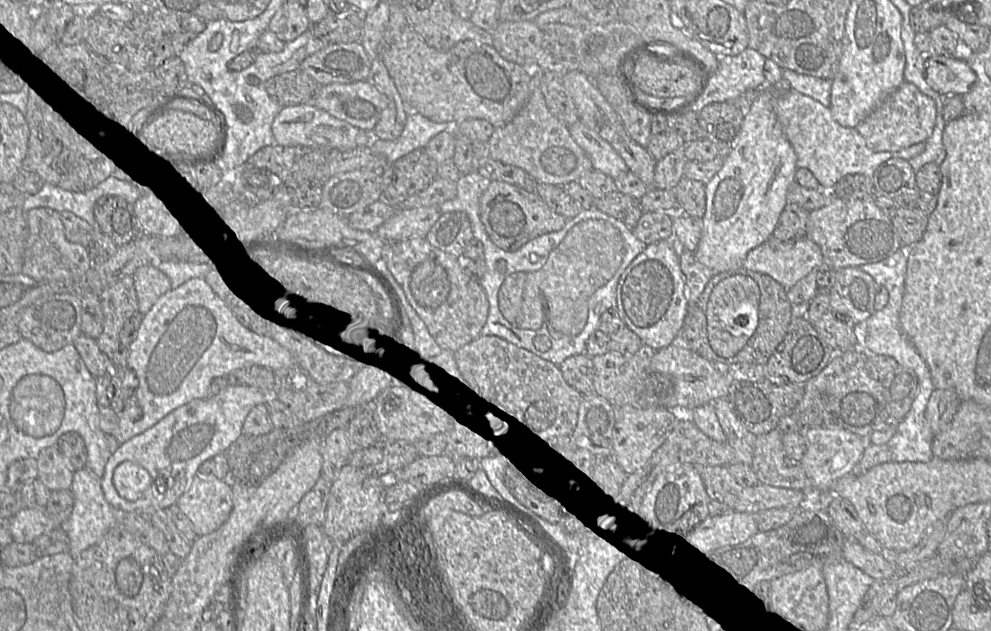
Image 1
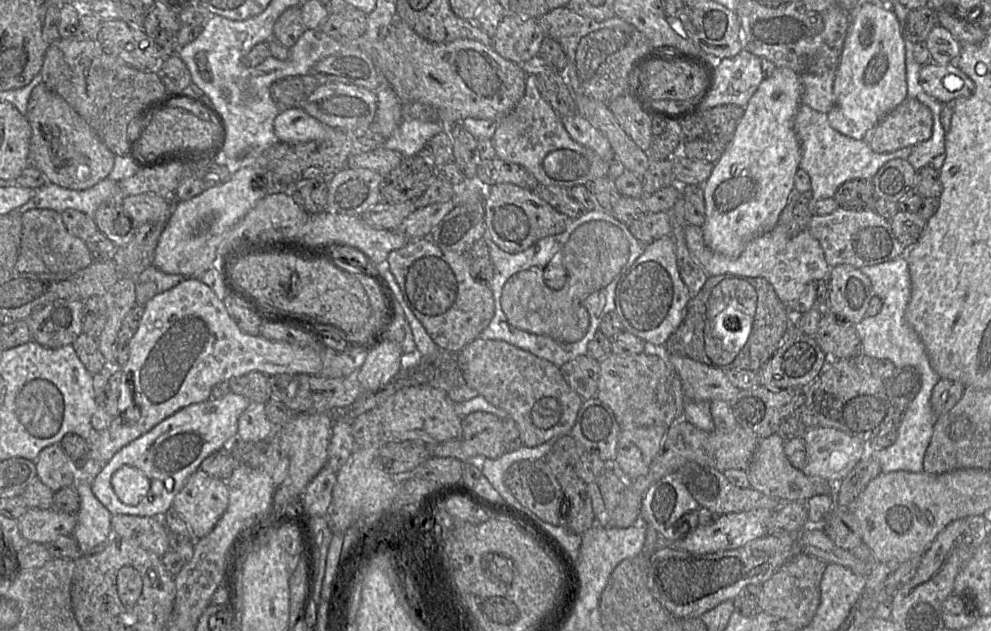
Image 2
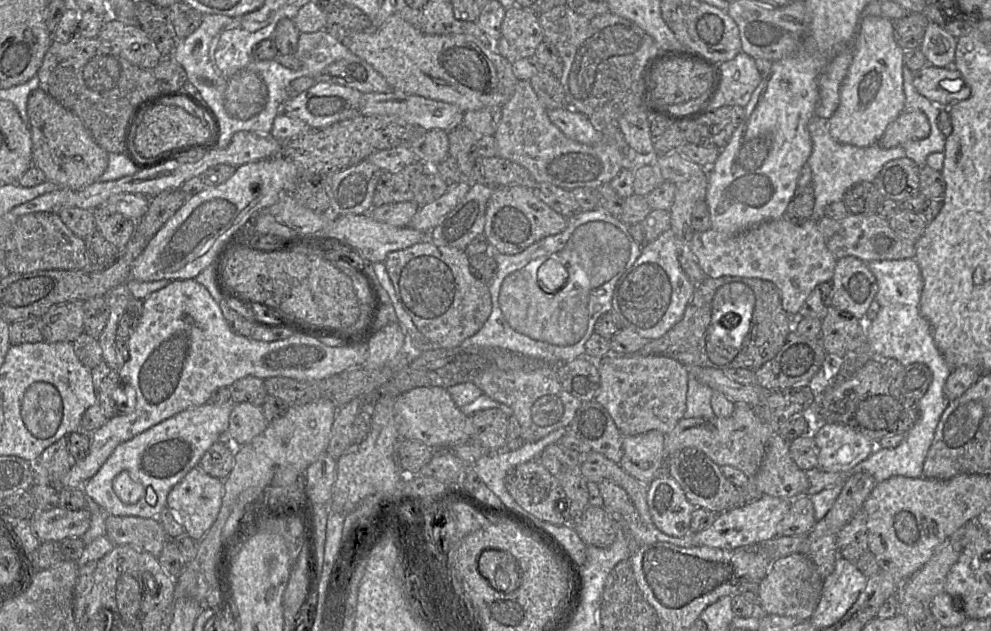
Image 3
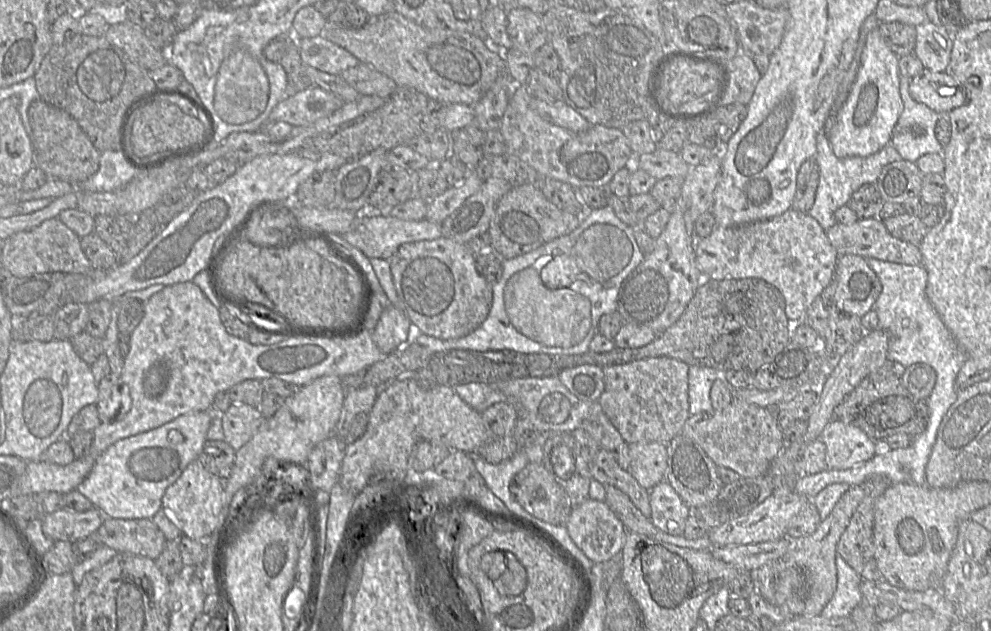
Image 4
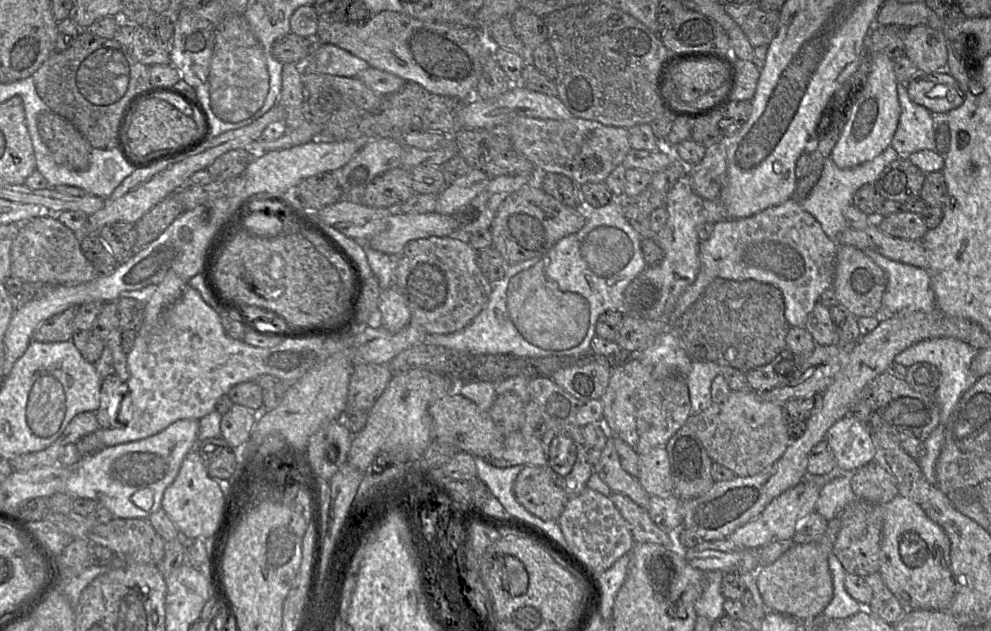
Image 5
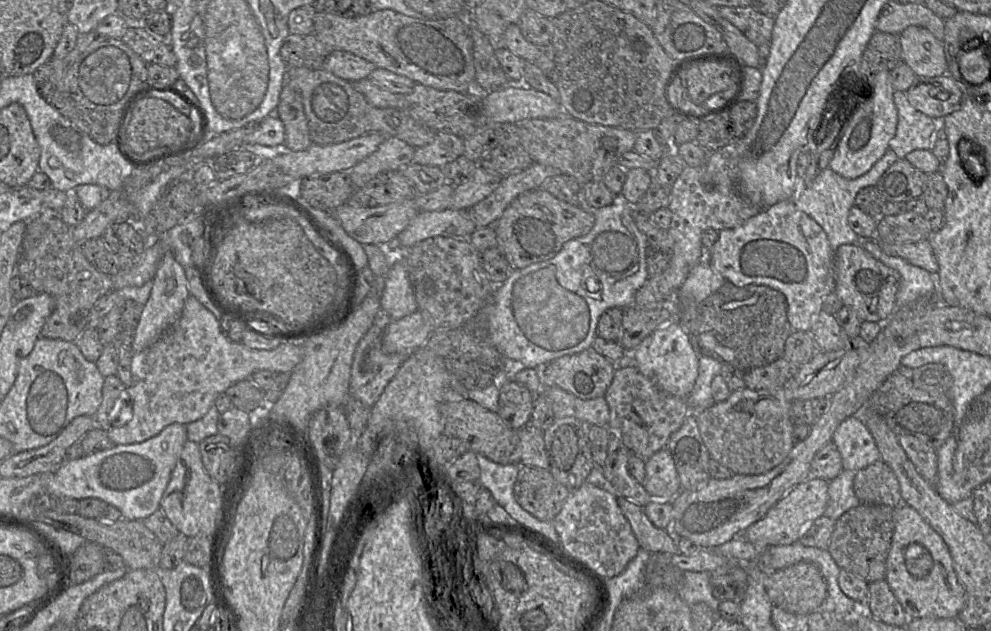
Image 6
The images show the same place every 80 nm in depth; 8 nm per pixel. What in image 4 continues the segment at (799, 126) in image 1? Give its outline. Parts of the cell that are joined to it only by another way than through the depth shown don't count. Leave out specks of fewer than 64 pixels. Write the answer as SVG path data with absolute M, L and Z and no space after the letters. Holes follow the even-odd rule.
M822 130L817 136L817 152L814 157L819 168L819 182L813 206L807 213L815 218L825 231L828 230L837 222L834 216L835 211L846 204L848 205L852 194L860 186L875 183L884 166L901 159L901 155L891 143L867 157L838 158L833 153L826 132Z

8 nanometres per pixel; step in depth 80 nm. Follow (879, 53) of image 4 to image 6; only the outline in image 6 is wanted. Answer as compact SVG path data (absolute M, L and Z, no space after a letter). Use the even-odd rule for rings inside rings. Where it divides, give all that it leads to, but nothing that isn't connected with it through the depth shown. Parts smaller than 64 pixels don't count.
M889 70L878 72L873 78L873 95L863 101L857 112L853 115L847 126L840 131L840 139L829 167L846 179L856 179L867 173L873 165L889 149L889 142L895 136L898 124L898 112L894 103L894 88L891 84L891 73Z

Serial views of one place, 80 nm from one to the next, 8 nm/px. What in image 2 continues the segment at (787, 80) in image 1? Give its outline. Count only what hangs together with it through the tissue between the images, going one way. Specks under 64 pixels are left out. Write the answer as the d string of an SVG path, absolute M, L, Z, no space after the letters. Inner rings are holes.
M836 69L823 74L802 74L802 103L812 109L828 114L834 106L833 85Z

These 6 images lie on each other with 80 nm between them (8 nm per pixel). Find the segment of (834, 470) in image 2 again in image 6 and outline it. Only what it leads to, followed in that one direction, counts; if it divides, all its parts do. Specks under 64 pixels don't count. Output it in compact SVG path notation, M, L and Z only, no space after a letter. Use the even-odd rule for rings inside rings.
M859 415L843 420L832 436L844 470L861 470L880 459L876 443Z

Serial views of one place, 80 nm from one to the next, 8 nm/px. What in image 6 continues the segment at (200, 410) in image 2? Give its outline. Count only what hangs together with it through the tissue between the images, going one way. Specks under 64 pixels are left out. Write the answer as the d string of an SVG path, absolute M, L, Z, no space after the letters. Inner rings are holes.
M173 423L166 426L158 435L143 442L114 445L107 450L84 455L75 460L64 461L51 476L46 493L54 498L74 498L76 500L98 498L106 504L117 507L124 519L144 520L160 508L160 500L187 440L186 425Z

